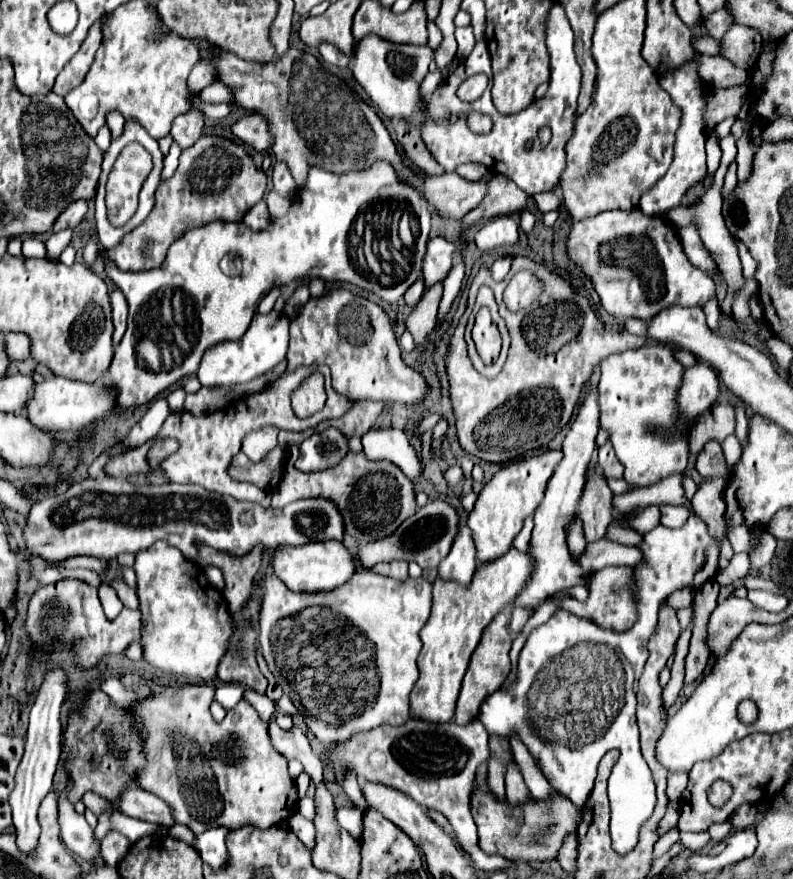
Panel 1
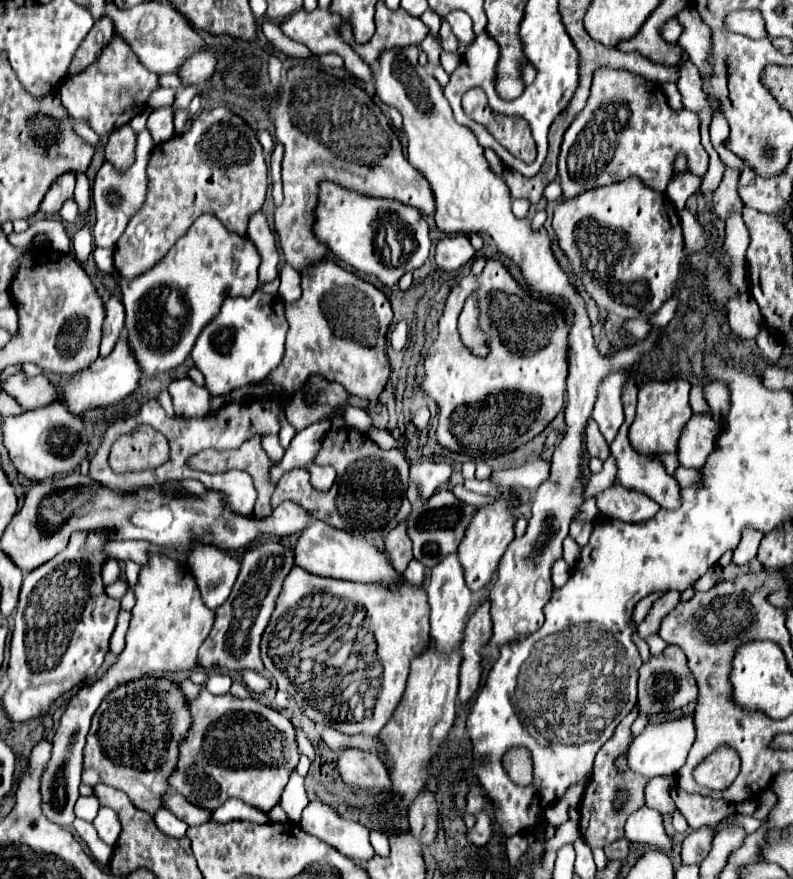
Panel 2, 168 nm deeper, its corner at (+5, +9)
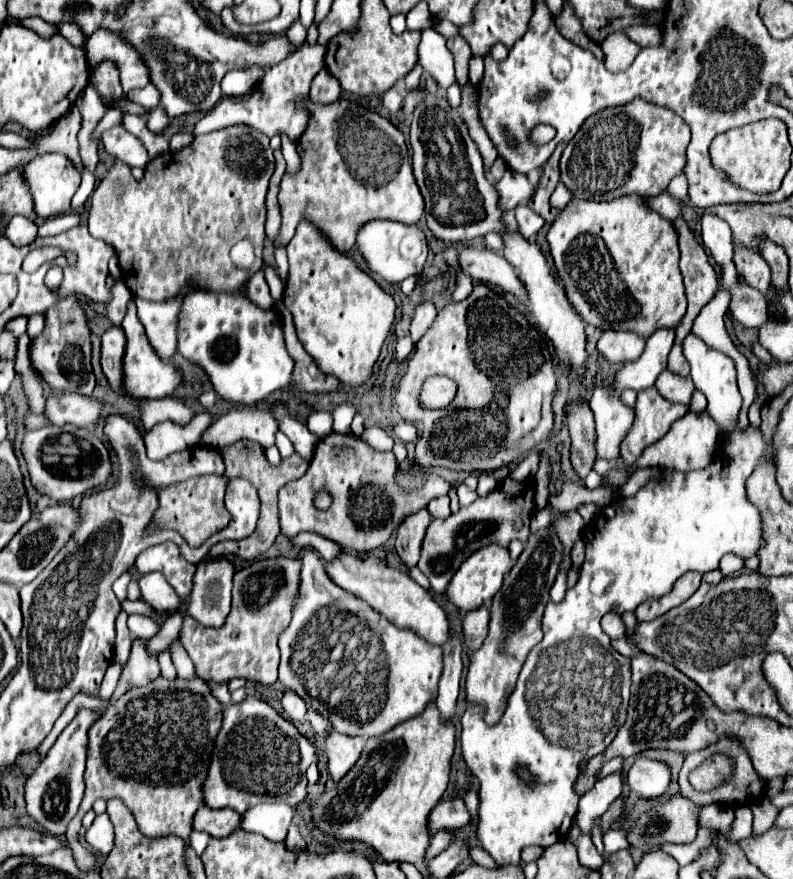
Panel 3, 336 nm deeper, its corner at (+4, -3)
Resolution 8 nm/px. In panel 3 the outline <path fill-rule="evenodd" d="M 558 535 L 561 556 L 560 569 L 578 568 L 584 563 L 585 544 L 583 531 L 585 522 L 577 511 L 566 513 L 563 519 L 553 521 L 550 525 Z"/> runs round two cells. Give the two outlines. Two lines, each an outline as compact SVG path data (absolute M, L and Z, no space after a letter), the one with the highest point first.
M570 511L563 519L553 521L550 526L553 527L560 541L559 570L569 569L571 567L571 548L577 540L583 539L585 522L577 511Z
M583 539L577 540L571 548L571 566L580 569L585 559L585 544Z

